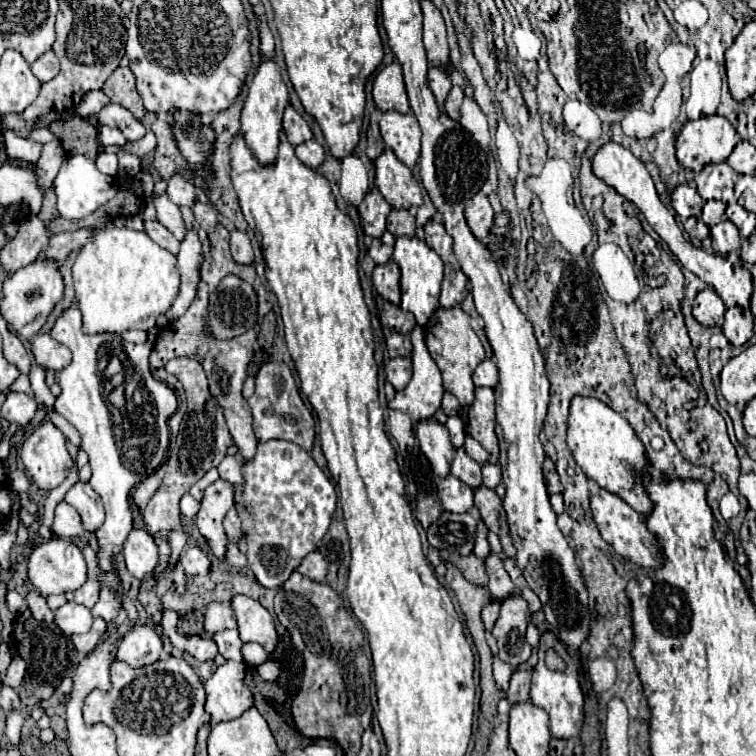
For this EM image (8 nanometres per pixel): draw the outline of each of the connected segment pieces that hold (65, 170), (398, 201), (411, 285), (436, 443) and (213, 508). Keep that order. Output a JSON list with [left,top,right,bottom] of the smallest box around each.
[[54,155,118,219],[374,149,422,209],[394,237,444,325],[414,419,454,479],[196,479,234,559]]

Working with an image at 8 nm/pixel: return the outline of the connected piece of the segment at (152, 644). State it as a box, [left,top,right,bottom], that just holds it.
[116,625,162,667]

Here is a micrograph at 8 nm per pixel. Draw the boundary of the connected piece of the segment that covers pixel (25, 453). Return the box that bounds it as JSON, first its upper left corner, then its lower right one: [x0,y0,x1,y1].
[18,421,74,491]

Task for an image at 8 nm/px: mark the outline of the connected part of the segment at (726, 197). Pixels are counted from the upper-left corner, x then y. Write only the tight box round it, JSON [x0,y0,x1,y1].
[696,163,736,204]

